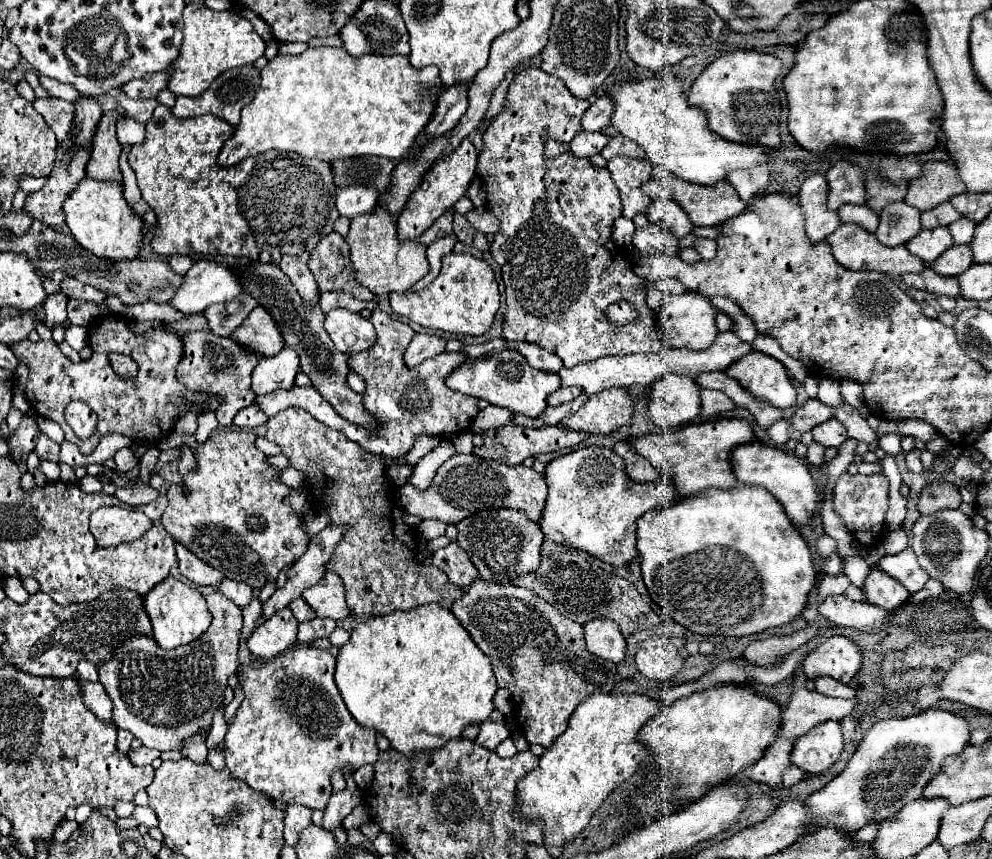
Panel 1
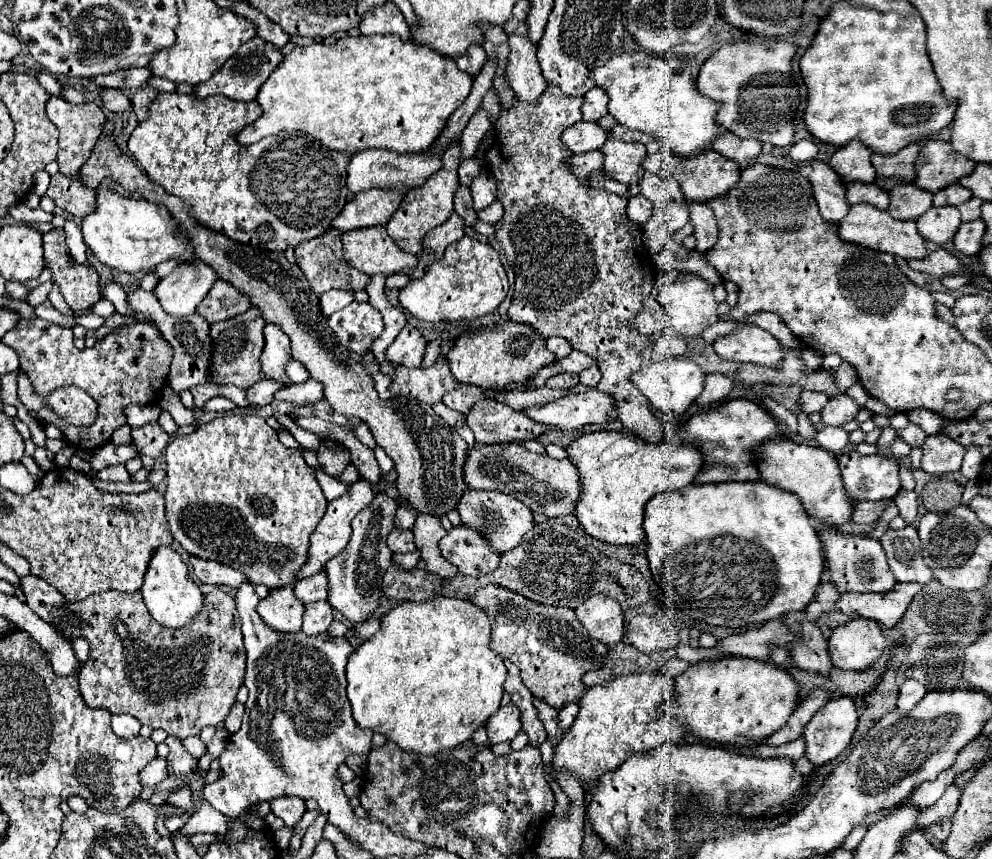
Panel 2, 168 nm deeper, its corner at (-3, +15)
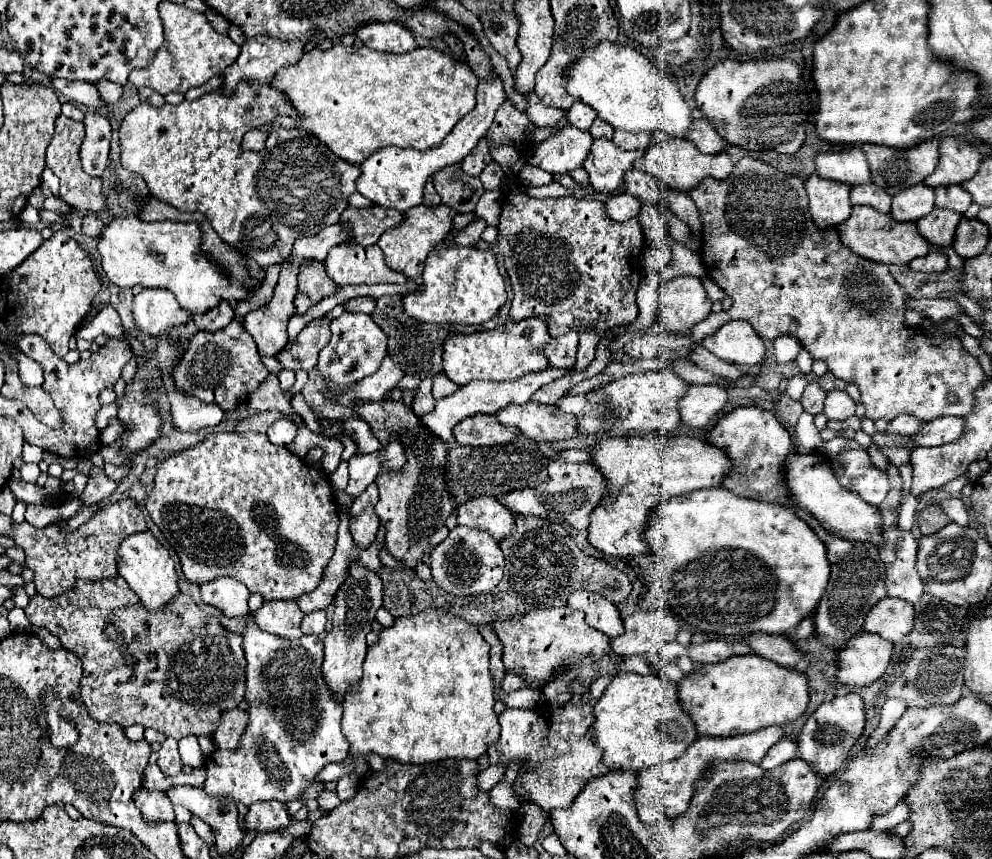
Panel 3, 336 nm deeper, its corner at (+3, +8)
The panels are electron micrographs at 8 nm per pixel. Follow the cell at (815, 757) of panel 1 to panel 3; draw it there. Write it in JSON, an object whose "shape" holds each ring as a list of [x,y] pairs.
{"shape":[[[856,693],[844,695],[844,697],[834,697],[832,701],[822,703],[806,721],[798,735],[798,751],[800,759],[806,761],[814,773],[818,775],[830,775],[838,771],[848,757],[852,745],[860,737],[864,729],[864,703]]]}

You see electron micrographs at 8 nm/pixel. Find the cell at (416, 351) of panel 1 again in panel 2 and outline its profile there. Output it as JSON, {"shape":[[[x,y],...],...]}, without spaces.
{"shape":[[[406,324],[396,336],[396,340],[386,348],[386,360],[384,364],[380,364],[380,374],[392,376],[396,364],[402,364],[406,368],[418,368],[426,352],[424,344],[424,336],[414,326]]]}

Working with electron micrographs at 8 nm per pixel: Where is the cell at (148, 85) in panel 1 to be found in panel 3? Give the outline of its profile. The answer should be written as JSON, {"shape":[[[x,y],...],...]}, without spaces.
{"shape":[[[100,79],[94,85],[98,87],[98,91],[102,91],[102,95],[106,95],[108,103],[116,103],[122,97],[122,85],[118,85],[118,83],[112,83],[108,79]]]}

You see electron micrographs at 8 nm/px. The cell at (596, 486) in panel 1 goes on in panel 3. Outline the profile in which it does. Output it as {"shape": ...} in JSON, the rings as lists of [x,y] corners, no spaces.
{"shape":[[[610,437],[598,439],[598,443],[590,451],[590,463],[596,471],[604,477],[606,495],[598,503],[598,507],[590,513],[590,527],[588,527],[588,541],[606,555],[630,557],[648,551],[648,543],[644,541],[644,527],[648,523],[648,515],[658,503],[668,501],[674,495],[684,495],[704,487],[716,487],[728,473],[730,473],[730,459],[714,445],[708,445],[702,439],[694,437]]]}

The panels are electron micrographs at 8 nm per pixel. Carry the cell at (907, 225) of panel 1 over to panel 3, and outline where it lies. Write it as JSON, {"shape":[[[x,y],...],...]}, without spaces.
{"shape":[[[924,183],[908,187],[892,197],[890,215],[896,221],[918,221],[934,209],[934,189]]]}

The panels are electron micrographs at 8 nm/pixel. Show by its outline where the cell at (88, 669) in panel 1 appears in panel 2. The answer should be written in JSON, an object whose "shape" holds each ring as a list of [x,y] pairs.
{"shape":[[[76,638],[76,642],[70,642],[72,644],[72,650],[81,663],[84,663],[88,659],[88,652],[90,652],[90,646],[84,638]]]}

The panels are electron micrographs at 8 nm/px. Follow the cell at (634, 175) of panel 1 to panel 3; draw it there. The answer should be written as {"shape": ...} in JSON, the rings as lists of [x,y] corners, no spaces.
{"shape":[[[594,139],[588,159],[584,161],[584,169],[590,175],[590,183],[596,191],[616,193],[624,185],[626,171],[632,169],[634,159],[638,159],[640,151],[624,151],[616,147],[610,139]]]}

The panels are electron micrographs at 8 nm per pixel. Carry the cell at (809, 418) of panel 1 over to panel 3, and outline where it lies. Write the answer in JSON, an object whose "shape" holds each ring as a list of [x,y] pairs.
{"shape":[[[810,383],[800,399],[802,407],[806,413],[810,415],[818,415],[822,413],[822,405],[824,405],[824,399],[826,399],[826,391],[818,385],[818,383]]]}

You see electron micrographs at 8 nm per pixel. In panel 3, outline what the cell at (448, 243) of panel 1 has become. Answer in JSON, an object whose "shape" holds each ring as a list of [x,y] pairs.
{"shape":[[[356,297],[356,299],[350,299],[346,303],[346,311],[362,311],[362,313],[372,313],[374,311],[374,305],[376,305],[376,299],[374,297]]]}

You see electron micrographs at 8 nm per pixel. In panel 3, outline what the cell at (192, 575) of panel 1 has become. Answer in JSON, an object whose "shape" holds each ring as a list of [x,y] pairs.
{"shape":[[[218,577],[214,581],[200,585],[200,595],[204,603],[218,607],[228,617],[244,617],[250,613],[248,597],[250,591],[242,587],[240,581],[230,577]]]}

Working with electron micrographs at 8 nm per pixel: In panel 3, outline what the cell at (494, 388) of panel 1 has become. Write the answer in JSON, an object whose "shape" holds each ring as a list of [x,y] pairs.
{"shape":[[[530,317],[520,323],[506,323],[498,329],[474,333],[474,335],[452,335],[444,341],[444,375],[456,385],[470,381],[512,381],[526,373],[538,373],[548,367],[544,347],[550,341],[548,325],[544,317]]]}

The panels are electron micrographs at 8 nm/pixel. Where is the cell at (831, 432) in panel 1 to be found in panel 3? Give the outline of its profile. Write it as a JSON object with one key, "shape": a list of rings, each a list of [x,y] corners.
{"shape":[[[832,391],[824,401],[824,411],[828,421],[846,421],[856,413],[856,403],[846,391]]]}

